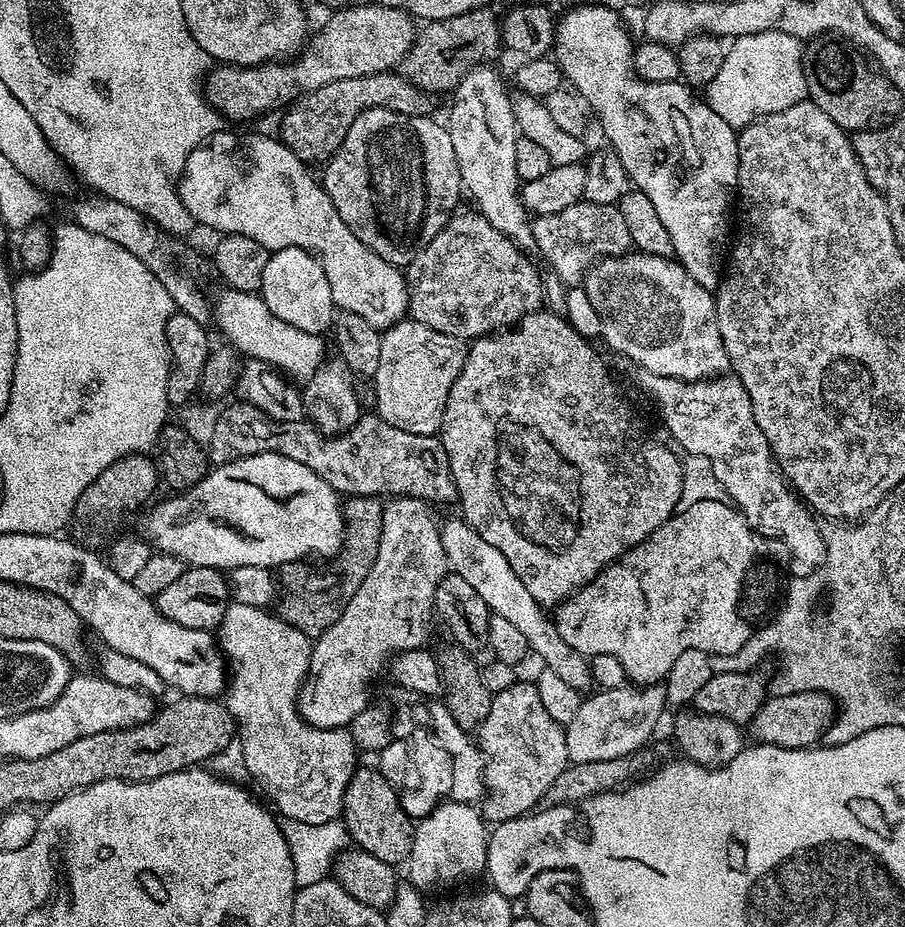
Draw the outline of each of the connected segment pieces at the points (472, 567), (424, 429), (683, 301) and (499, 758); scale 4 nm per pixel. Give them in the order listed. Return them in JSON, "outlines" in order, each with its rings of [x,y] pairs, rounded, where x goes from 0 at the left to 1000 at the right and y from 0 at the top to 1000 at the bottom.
{"outlines":[[[[503,560],[486,565],[488,593],[493,593],[496,614],[509,620],[522,635],[528,636],[529,644],[537,649],[545,663],[559,667],[561,671],[568,671],[568,675],[572,675],[572,680],[581,688],[585,704],[589,709],[592,707],[600,720],[612,723],[612,727],[619,728],[630,740],[642,744],[653,743],[655,736],[651,713],[636,703],[634,697],[628,696],[621,684],[617,684],[613,668],[603,662],[594,649],[590,649],[586,636],[577,632],[577,624],[568,619],[564,606],[559,606],[555,597],[546,593],[546,589],[541,589],[541,585],[529,578],[513,560]]],[[[454,343],[423,355],[422,383],[413,407],[414,448],[440,464],[449,464],[449,468],[483,469],[497,416],[502,416],[502,408],[506,408],[516,384],[514,368],[475,356],[475,352],[466,352],[466,347]]],[[[695,270],[688,276],[670,276],[657,282],[651,288],[643,310],[648,313],[656,334],[661,334],[661,343],[665,347],[665,356],[663,357],[665,367],[669,367],[678,379],[686,380],[692,387],[708,393],[706,396],[710,400],[722,401],[728,406],[749,408],[750,410],[785,410],[806,400],[807,394],[802,382],[802,373],[798,369],[798,360],[793,356],[790,318],[783,312],[771,309],[771,304],[767,304],[767,300],[762,300],[762,296],[758,296],[758,291],[746,279],[702,270]]],[[[571,736],[547,748],[541,770],[528,786],[528,806],[535,814],[534,883],[549,890],[585,879],[630,823],[625,796],[624,782],[608,775],[591,737]]]]}

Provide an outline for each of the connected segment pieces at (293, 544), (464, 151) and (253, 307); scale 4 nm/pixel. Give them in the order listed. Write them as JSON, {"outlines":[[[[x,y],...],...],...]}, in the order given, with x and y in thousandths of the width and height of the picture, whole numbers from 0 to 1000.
{"outlines":[[[[295,488],[294,490],[266,492],[265,495],[256,496],[252,501],[240,501],[212,526],[187,535],[187,539],[181,539],[178,544],[169,543],[158,553],[160,557],[157,577],[171,594],[192,598],[197,602],[201,602],[204,609],[214,613],[255,615],[263,611],[285,611],[286,613],[305,615],[308,614],[310,608],[326,608],[340,602],[336,600],[358,600],[357,602],[366,602],[375,595],[376,588],[380,586],[380,553],[378,551],[377,536],[360,519],[351,516],[351,511],[347,511],[347,507],[341,507],[339,503],[334,503],[334,498],[325,498],[325,494],[316,494],[312,490]]],[[[530,69],[506,88],[504,98],[498,100],[499,118],[495,121],[493,137],[497,145],[497,154],[502,156],[502,170],[506,170],[508,180],[508,196],[514,208],[526,215],[525,223],[530,232],[546,244],[546,248],[555,248],[577,270],[587,269],[590,264],[588,237],[579,217],[575,214],[577,195],[572,192],[572,182],[568,179],[568,157],[572,150],[570,124],[566,118],[567,107],[557,97],[557,86],[547,78],[544,69]]],[[[254,310],[246,312],[248,316],[236,324],[236,350],[243,353],[243,358],[249,362],[251,370],[260,375],[266,385],[276,388],[288,388],[294,391],[299,397],[306,397],[308,401],[313,401],[315,406],[327,412],[339,412],[356,393],[359,392],[358,385],[358,366],[357,361],[348,362],[338,356],[329,356],[325,352],[320,352],[316,347],[312,347],[312,343],[307,343],[307,339],[303,339],[298,334],[298,330],[294,330],[294,326],[286,317],[275,317],[273,315],[264,315]]]]}

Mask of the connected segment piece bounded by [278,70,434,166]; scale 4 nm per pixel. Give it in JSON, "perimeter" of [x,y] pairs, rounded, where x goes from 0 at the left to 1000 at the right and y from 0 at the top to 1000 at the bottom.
{"perimeter":[[[435,76],[414,78],[400,84],[378,84],[378,88],[365,88],[360,93],[351,93],[351,97],[346,99],[337,99],[313,118],[307,149],[325,162],[328,170],[348,179],[366,173],[378,157],[387,136],[391,136],[391,127],[396,127],[396,123],[410,117],[425,117],[450,125],[477,125],[477,108],[478,100],[469,99]]]}

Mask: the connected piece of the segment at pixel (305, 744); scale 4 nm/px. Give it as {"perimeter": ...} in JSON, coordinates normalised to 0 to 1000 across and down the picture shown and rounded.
{"perimeter":[[[253,650],[241,679],[243,702],[254,717],[254,732],[245,758],[262,779],[263,799],[270,813],[275,840],[296,859],[317,885],[358,889],[379,877],[382,848],[396,827],[396,808],[388,791],[379,785],[347,785],[333,775],[327,763],[331,741],[340,730],[346,687],[320,675],[296,656]]]}

